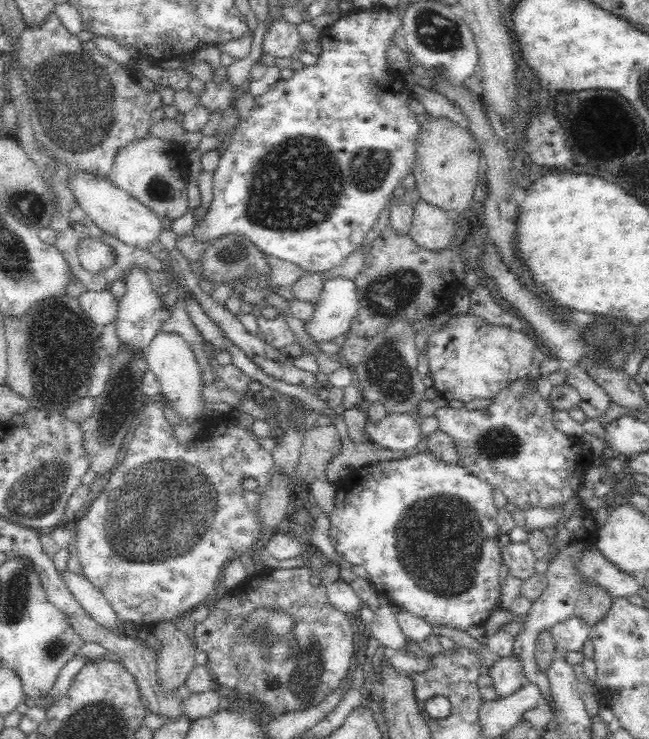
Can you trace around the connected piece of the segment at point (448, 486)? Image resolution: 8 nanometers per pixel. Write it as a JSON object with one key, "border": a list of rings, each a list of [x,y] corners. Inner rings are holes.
{"border":[[[430,451],[420,452],[409,458],[378,461],[354,469],[346,477],[341,477],[335,483],[336,496],[331,517],[329,538],[335,550],[353,565],[360,564],[366,569],[366,577],[371,581],[376,593],[385,595],[393,605],[403,608],[416,616],[421,616],[433,626],[438,624],[451,626],[458,630],[468,630],[471,626],[482,625],[492,612],[498,610],[501,604],[502,584],[498,579],[500,568],[501,547],[498,544],[499,528],[496,525],[497,507],[493,500],[493,488],[480,477],[474,476],[459,462],[444,462]]]}

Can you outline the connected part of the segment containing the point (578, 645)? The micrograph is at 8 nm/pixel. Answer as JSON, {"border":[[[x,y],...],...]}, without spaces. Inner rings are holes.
{"border":[[[574,615],[551,628],[555,647],[570,651],[582,651],[584,642],[589,639],[590,627],[580,616]]]}

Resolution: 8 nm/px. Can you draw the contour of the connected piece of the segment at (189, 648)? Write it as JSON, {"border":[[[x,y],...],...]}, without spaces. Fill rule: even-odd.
{"border":[[[171,621],[156,623],[149,630],[161,642],[157,663],[159,681],[165,690],[176,693],[178,686],[185,682],[194,668],[195,654],[198,651],[195,637],[176,629]]]}

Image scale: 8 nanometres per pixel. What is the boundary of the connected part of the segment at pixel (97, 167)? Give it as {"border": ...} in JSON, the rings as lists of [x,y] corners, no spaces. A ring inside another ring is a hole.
{"border":[[[54,11],[47,16],[47,19],[40,28],[27,28],[20,34],[22,38],[20,38],[19,51],[17,52],[17,64],[21,68],[21,75],[25,80],[30,97],[30,104],[32,105],[31,125],[37,141],[57,164],[58,170],[56,170],[51,183],[57,204],[59,204],[55,208],[51,220],[51,228],[57,234],[54,245],[62,253],[64,259],[68,261],[70,272],[85,284],[87,290],[104,290],[108,288],[110,282],[114,282],[117,278],[124,278],[126,270],[130,271],[139,266],[156,272],[163,269],[163,261],[155,258],[149,250],[128,246],[98,228],[92,218],[78,204],[69,183],[72,176],[78,172],[98,176],[101,180],[110,180],[116,155],[119,155],[124,147],[134,143],[135,140],[147,139],[152,136],[150,126],[153,121],[150,114],[152,114],[152,110],[163,105],[162,97],[157,91],[138,87],[136,78],[133,78],[128,67],[125,67],[124,64],[114,63],[109,56],[102,55],[97,50],[84,51],[80,40],[74,34],[66,31]],[[84,239],[100,239],[102,243],[106,243],[114,251],[114,262],[96,274],[88,272],[82,266],[77,249],[79,242]]]}

